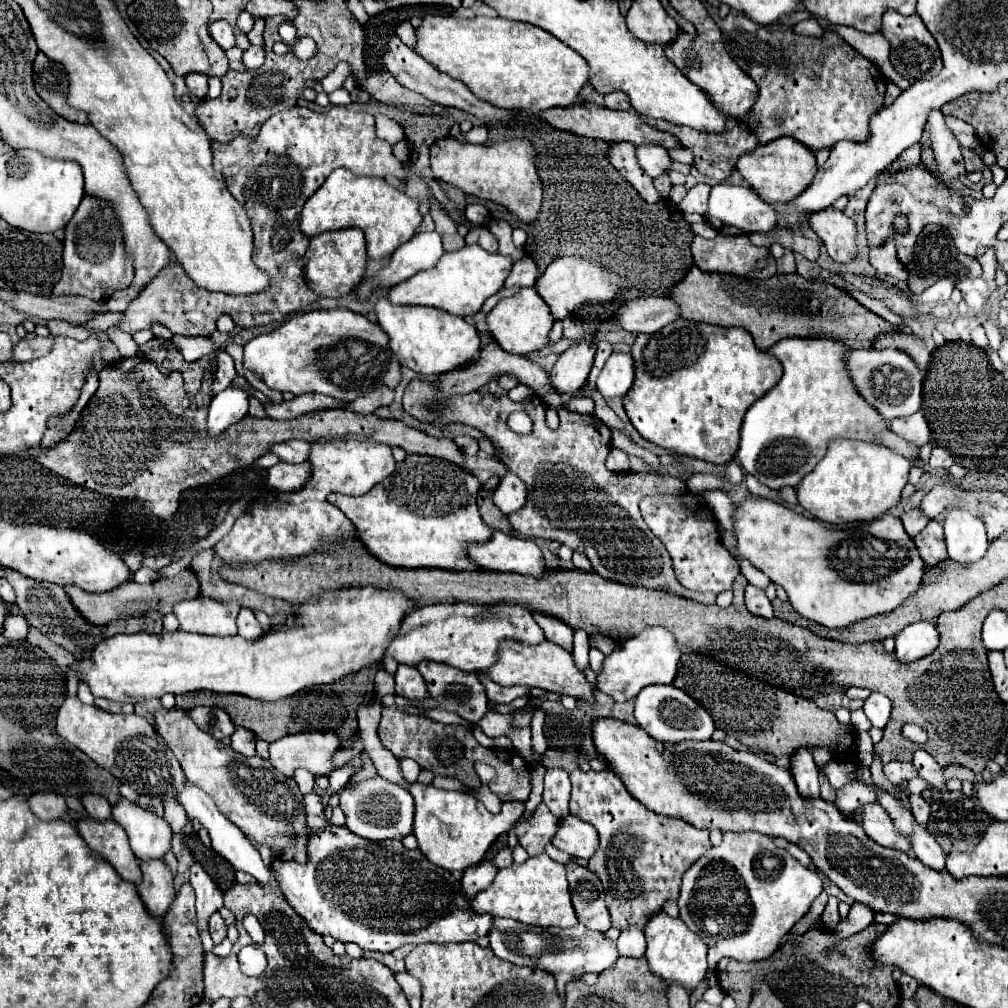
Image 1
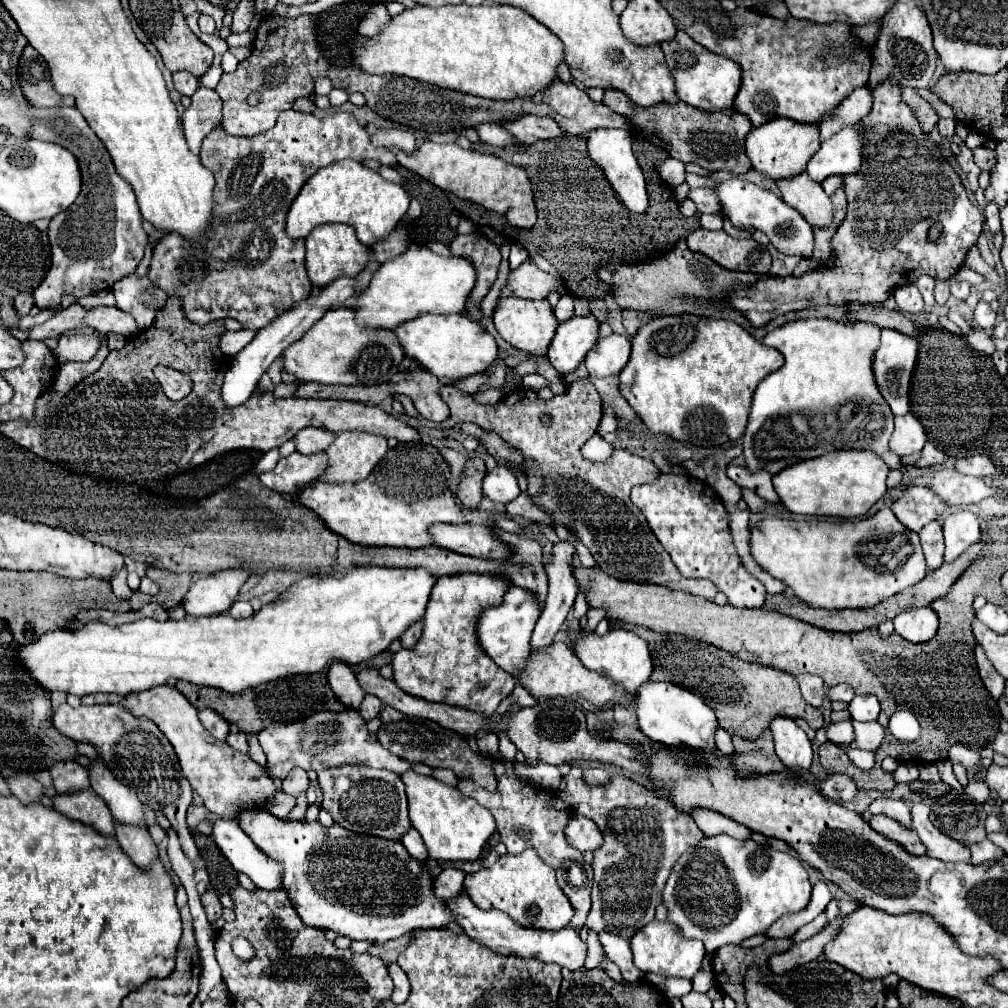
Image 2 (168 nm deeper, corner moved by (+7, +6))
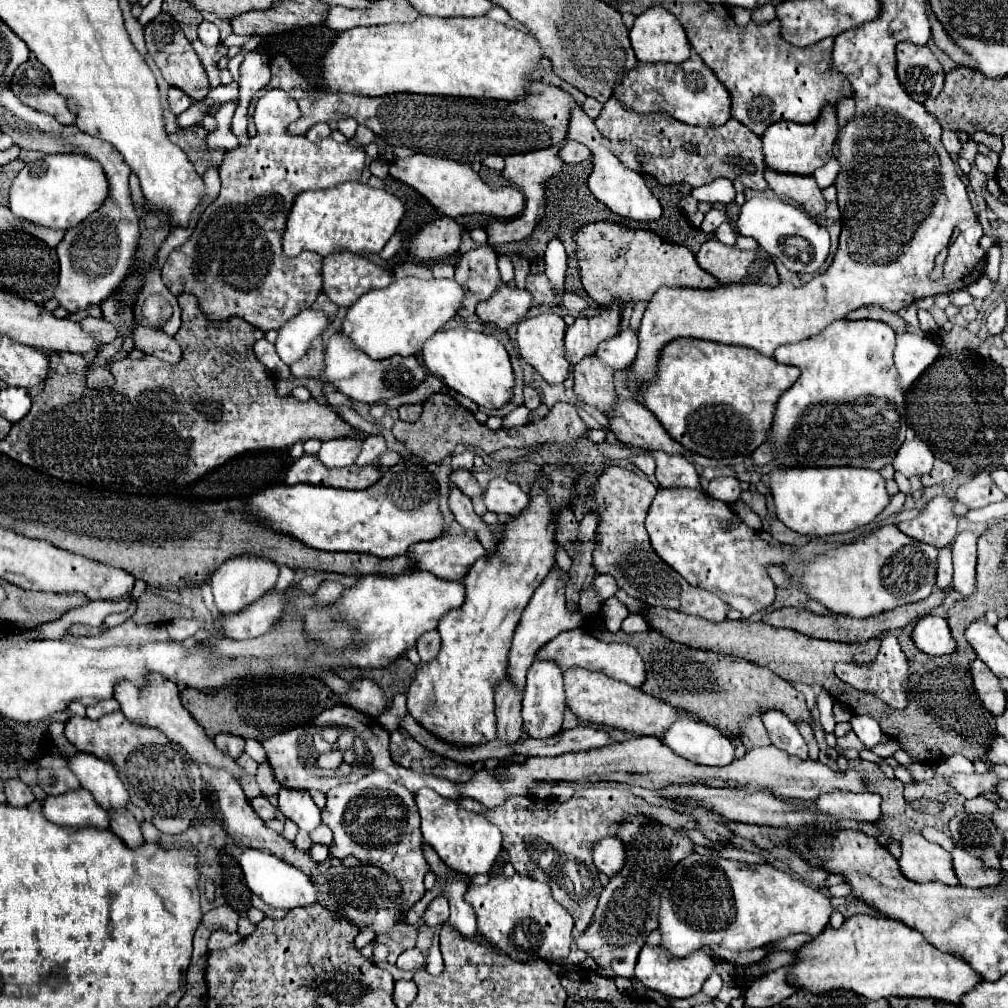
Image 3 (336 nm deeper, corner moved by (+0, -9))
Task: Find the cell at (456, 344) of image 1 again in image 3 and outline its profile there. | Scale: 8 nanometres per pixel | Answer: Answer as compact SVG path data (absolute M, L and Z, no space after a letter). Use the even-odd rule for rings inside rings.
M466 327L438 331L424 343L422 359L428 371L442 379L444 385L472 399L480 407L500 409L512 399L516 377L512 371L512 363L508 361L510 357L506 347L494 335L470 331Z

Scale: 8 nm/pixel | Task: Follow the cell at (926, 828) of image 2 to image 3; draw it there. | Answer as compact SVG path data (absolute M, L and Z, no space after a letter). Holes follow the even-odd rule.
M958 847L952 851L952 861L960 883L968 887L996 887L1006 875L1002 869L986 867L978 857Z

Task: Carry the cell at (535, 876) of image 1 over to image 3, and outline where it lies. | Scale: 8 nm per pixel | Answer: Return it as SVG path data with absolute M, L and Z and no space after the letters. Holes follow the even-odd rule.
M496 875L486 885L468 885L464 901L474 909L478 921L478 935L494 945L498 953L506 953L512 961L530 961L530 959L566 959L572 945L572 917L564 907L560 907L546 883L538 883L526 875ZM514 931L522 931L522 949L512 943Z

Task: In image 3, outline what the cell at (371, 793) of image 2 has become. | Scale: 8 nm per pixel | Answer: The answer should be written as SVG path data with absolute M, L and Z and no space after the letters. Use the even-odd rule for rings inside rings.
M374 771L356 783L342 783L342 785L330 789L326 793L326 797L328 797L328 803L326 803L326 809L322 811L322 823L326 827L330 827L332 835L334 835L334 841L330 845L330 855L338 857L338 859L352 855L360 863L376 865L384 873L392 875L402 887L400 909L406 913L418 899L422 899L422 895L424 895L424 883L422 881L430 869L426 859L424 859L424 853L422 853L420 817L418 817L418 809L414 803L414 793L410 793L404 785L392 781L392 777L388 777L386 773Z

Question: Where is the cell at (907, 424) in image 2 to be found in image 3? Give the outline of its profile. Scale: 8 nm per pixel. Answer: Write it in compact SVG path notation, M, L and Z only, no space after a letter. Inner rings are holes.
M916 437L912 441L906 441L898 449L896 459L894 459L892 465L894 465L896 471L900 471L906 477L912 477L912 475L920 477L920 475L926 475L926 473L932 471L934 455L928 449L928 445Z

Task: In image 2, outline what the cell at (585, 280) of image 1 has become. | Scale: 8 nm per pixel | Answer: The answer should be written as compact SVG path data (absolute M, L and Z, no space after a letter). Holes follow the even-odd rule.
M527 260L509 274L509 288L505 288L501 296L509 294L519 298L545 300L551 292L557 292L557 286L559 286L559 280L555 274L549 274Z

